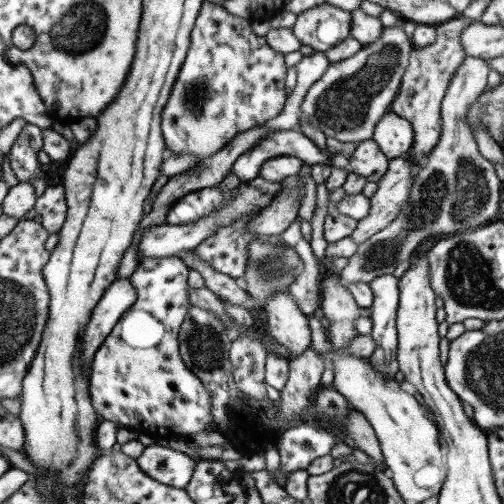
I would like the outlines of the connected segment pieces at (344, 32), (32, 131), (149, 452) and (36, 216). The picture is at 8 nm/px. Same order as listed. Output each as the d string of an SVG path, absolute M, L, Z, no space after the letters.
M324 2L297 15L291 29L303 45L325 52L351 36L351 18L350 12Z
M27 123L8 152L8 164L15 172L18 182L33 182L33 178L45 178L38 153L42 149L42 129Z
M156 443L142 451L137 463L140 470L150 478L174 488L185 489L192 478L197 460Z
M62 183L49 185L44 193L37 198L34 208L26 214L26 220L34 219L49 234L60 232L67 214L67 200Z

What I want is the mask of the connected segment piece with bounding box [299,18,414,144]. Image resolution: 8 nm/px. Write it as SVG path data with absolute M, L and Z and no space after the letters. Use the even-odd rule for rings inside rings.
M400 18L397 24L390 27L383 27L382 32L380 33L379 39L372 44L363 46L354 56L351 56L347 59L339 60L339 62L329 63L328 68L322 74L322 78L319 78L318 81L314 82L310 88L308 88L308 94L304 96L304 102L302 102L302 106L300 106L300 120L299 125L302 123L310 123L314 125L316 128L319 128L327 138L332 138L344 143L360 143L363 141L368 141L373 138L373 133L376 127L376 124L390 112L390 106L394 98L396 98L396 94L400 89L401 79L404 73L406 72L406 67L409 65L410 55L414 49L414 46L411 44L411 37L409 37L405 32L405 20Z

